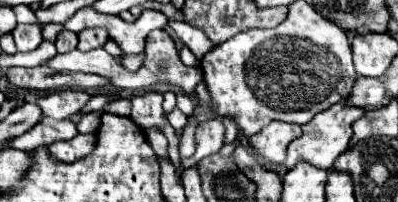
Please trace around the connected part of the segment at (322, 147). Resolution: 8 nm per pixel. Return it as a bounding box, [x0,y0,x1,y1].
[283,100,365,172]

